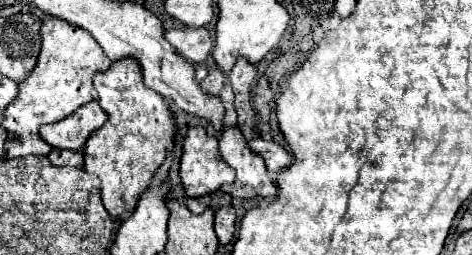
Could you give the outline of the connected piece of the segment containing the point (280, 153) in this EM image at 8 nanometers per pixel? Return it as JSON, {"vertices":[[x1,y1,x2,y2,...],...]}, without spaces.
{"vertices":[[255,137,247,145,249,145,249,149,253,153,257,153,257,155,263,157,269,173,279,173,279,171,283,171,285,167,291,165,293,157,281,145,277,145,275,141,265,141,261,137]]}

